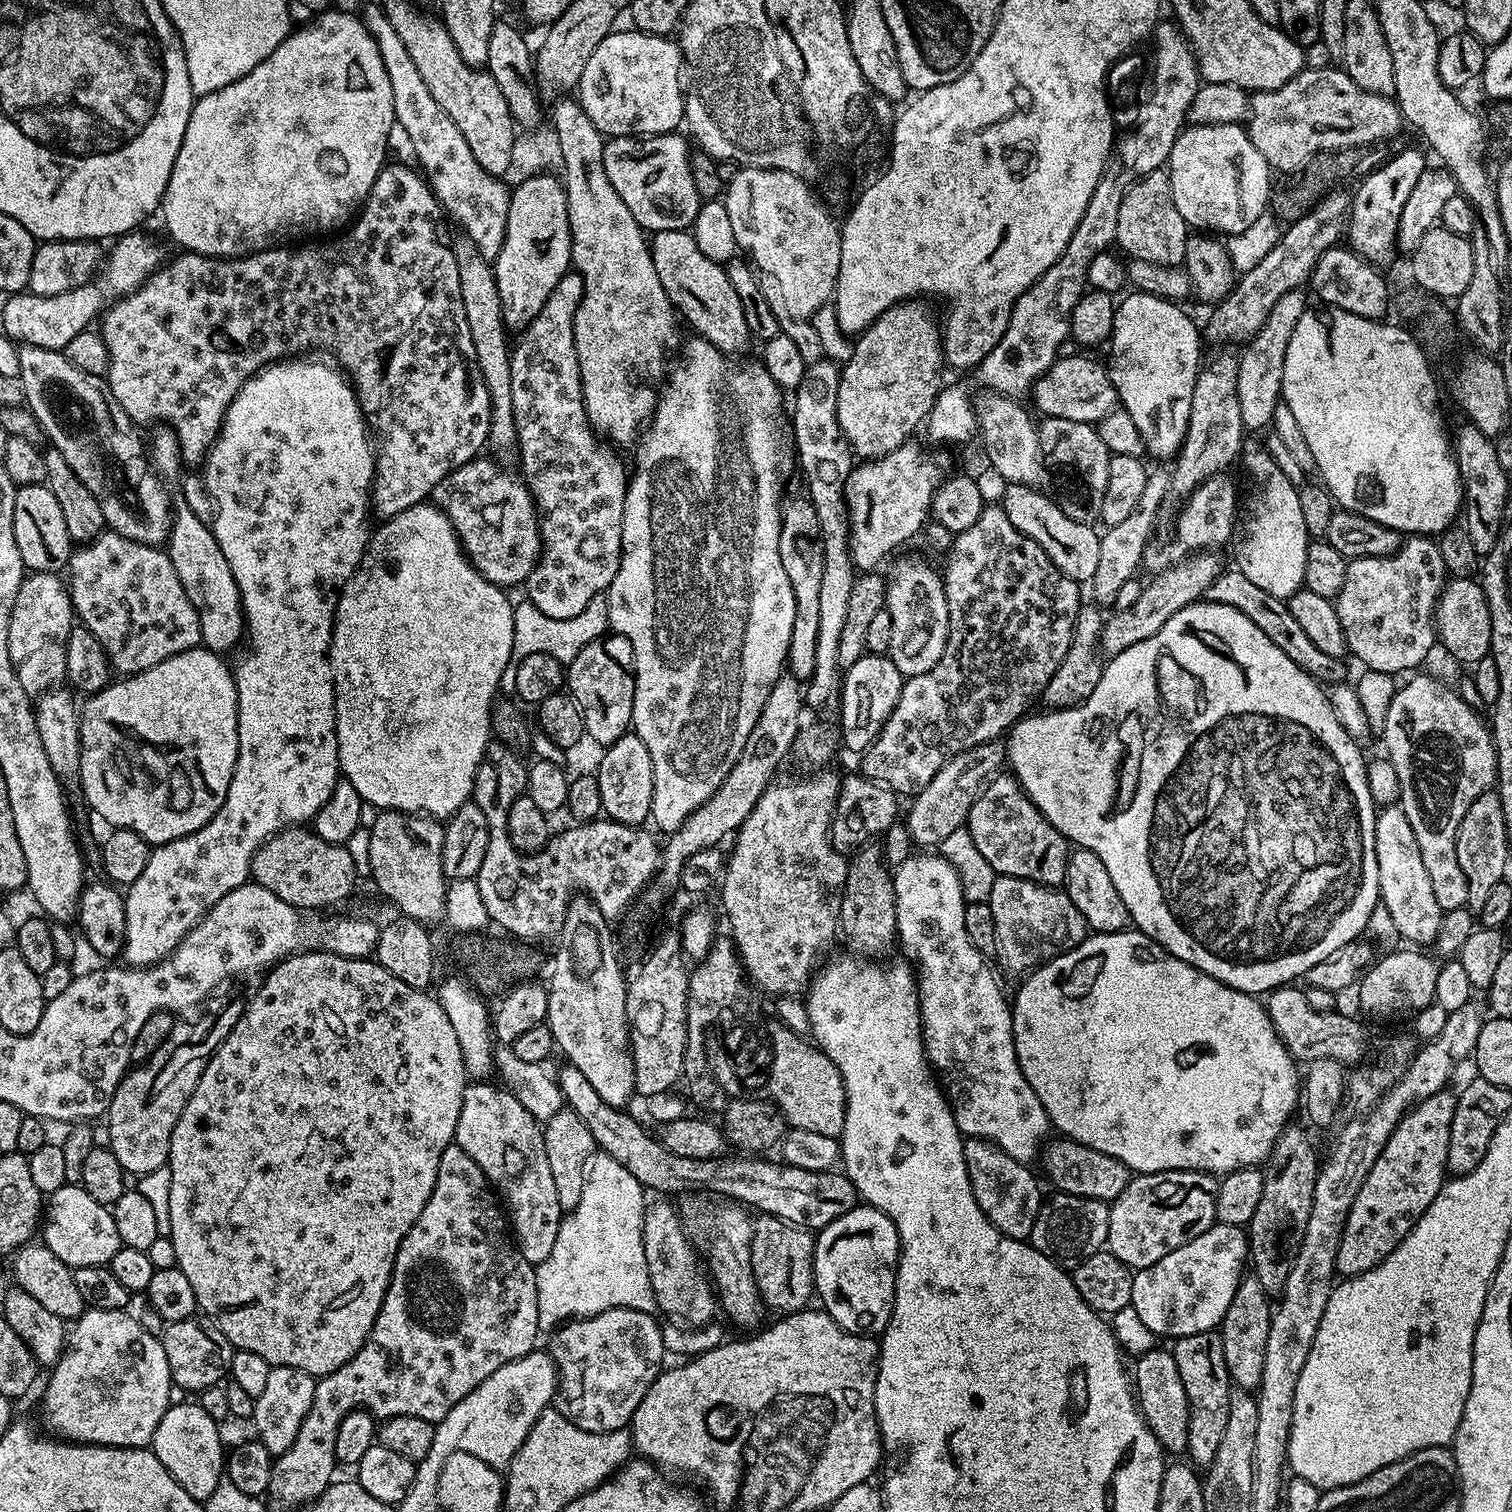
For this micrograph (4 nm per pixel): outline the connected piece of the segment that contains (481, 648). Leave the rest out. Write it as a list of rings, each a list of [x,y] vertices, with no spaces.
[[[425,502],[423,504],[415,504],[410,506],[410,510],[402,510],[402,514],[387,517],[383,521],[381,528],[377,527],[372,533],[372,537],[368,539],[368,548],[364,551],[364,557],[360,563],[360,567],[349,580],[344,583],[344,587],[340,590],[340,601],[336,603],[336,621],[332,627],[332,649],[328,651],[328,657],[332,660],[332,681],[336,687],[336,733],[338,734],[338,758],[340,759],[340,770],[343,779],[350,782],[350,786],[354,786],[354,790],[358,790],[358,794],[366,803],[373,803],[379,810],[387,810],[389,812],[406,812],[409,814],[424,813],[433,818],[450,818],[459,808],[469,803],[472,795],[472,787],[474,786],[474,778],[478,766],[486,759],[486,753],[489,751],[488,736],[493,735],[492,730],[492,706],[500,692],[500,679],[502,678],[502,670],[506,670],[511,665],[511,650],[514,641],[514,614],[513,601],[508,601],[509,593],[505,589],[500,588],[494,582],[490,582],[486,578],[482,578],[482,574],[478,574],[478,570],[472,565],[471,560],[464,554],[464,548],[460,544],[460,540],[456,537],[456,531],[451,522],[446,518],[446,514],[441,508],[437,508],[435,503]]]

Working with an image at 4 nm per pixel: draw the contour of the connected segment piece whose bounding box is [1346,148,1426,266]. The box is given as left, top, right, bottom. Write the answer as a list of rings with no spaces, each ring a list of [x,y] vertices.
[[[1408,148],[1384,161],[1380,167],[1369,172],[1359,181],[1356,196],[1351,197],[1350,211],[1346,221],[1346,244],[1357,256],[1377,266],[1385,266],[1392,260],[1392,252],[1397,251],[1396,231],[1402,218],[1402,206],[1410,198],[1410,190],[1423,174],[1426,161],[1416,148]]]

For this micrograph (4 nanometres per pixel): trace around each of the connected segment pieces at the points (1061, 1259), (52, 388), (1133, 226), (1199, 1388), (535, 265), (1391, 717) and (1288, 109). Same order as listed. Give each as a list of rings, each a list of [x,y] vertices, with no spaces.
[[[1064,1192],[1053,1195],[1049,1200],[1047,1197],[1041,1203],[1038,1214],[1034,1218],[1030,1243],[1061,1268],[1071,1270],[1107,1245],[1110,1207],[1107,1203],[1094,1198]]]
[[[20,344],[18,366],[20,385],[24,388],[24,404],[34,414],[34,418],[43,428],[51,447],[57,448],[70,462],[70,470],[82,478],[82,482],[98,498],[102,506],[105,525],[111,531],[122,534],[134,542],[163,545],[172,529],[173,501],[168,501],[165,481],[154,471],[146,455],[146,444],[140,441],[137,425],[124,413],[122,406],[112,398],[107,379],[91,376],[65,358],[63,351],[55,348],[43,348],[33,344]]]
[[[1167,171],[1151,172],[1129,186],[1122,198],[1122,206],[1118,208],[1116,244],[1121,253],[1129,252],[1128,256],[1133,261],[1144,260],[1146,263],[1175,268],[1183,265],[1189,235],[1188,224],[1182,214],[1178,214],[1178,206],[1174,206]]]
[[[1213,1330],[1211,1332],[1203,1332],[1202,1334],[1181,1336],[1173,1344],[1176,1345],[1171,1345],[1170,1351],[1172,1357],[1174,1358],[1174,1362],[1178,1366],[1178,1374],[1182,1378],[1182,1386],[1186,1390],[1186,1398],[1188,1399],[1188,1446],[1186,1449],[1186,1456],[1193,1465],[1207,1466],[1214,1462],[1214,1454],[1218,1454],[1218,1446],[1222,1442],[1222,1433],[1226,1431],[1226,1418],[1230,1418],[1230,1402],[1228,1400],[1232,1397],[1234,1391],[1234,1385],[1232,1383],[1232,1379],[1228,1377],[1228,1367],[1226,1366],[1224,1355],[1222,1354],[1222,1338],[1220,1337],[1219,1331]]]
[[[539,175],[527,178],[511,189],[512,205],[506,218],[506,235],[502,250],[494,261],[498,298],[502,306],[504,326],[509,330],[523,330],[546,306],[546,298],[554,292],[560,279],[570,270],[572,264],[572,231],[568,221],[568,203],[564,185],[555,175]]]
[[[1416,676],[1397,687],[1382,729],[1384,748],[1400,783],[1398,806],[1410,818],[1441,913],[1468,903],[1466,874],[1458,866],[1458,826],[1466,818],[1470,802],[1496,782],[1496,747],[1489,725],[1480,714],[1451,687],[1443,688],[1428,676]]]
[[[1329,66],[1322,70],[1314,70],[1313,68],[1305,67],[1303,72],[1299,72],[1294,78],[1290,78],[1290,82],[1286,82],[1286,86],[1278,86],[1278,90],[1274,90],[1273,92],[1251,93],[1248,102],[1246,131],[1250,138],[1250,142],[1254,142],[1254,147],[1258,149],[1258,154],[1262,154],[1262,158],[1266,158],[1269,169],[1276,171],[1277,168],[1278,171],[1284,172],[1283,174],[1291,174],[1299,170],[1302,165],[1308,163],[1309,159],[1318,152],[1335,152],[1337,148],[1357,148],[1363,144],[1379,144],[1381,142],[1391,141],[1391,136],[1399,130],[1400,124],[1402,128],[1400,108],[1396,105],[1395,99],[1362,90],[1362,86],[1355,84],[1355,82],[1348,77],[1348,73],[1341,70],[1339,67]]]

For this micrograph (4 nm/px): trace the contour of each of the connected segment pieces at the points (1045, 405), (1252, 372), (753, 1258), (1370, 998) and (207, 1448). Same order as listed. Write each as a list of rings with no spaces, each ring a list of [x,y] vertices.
[[[1061,355],[1036,380],[1032,387],[1030,400],[1036,403],[1041,417],[1070,418],[1070,422],[1086,422],[1097,425],[1106,414],[1118,407],[1114,382],[1108,377],[1107,367],[1103,363],[1091,360],[1091,355]]]
[[[1303,291],[1287,292],[1274,302],[1270,314],[1251,340],[1243,345],[1238,359],[1238,407],[1242,409],[1242,422],[1245,429],[1267,429],[1272,422],[1274,406],[1282,403],[1282,366],[1286,358],[1286,346],[1290,346],[1290,334],[1294,334],[1294,326],[1298,326],[1298,318],[1306,310]]]
[[[757,1215],[752,1221],[752,1249],[750,1250],[750,1262],[754,1270],[754,1282],[758,1286],[760,1302],[765,1309],[772,1308],[776,1314],[798,1312],[809,1307],[814,1296],[814,1274],[812,1263],[814,1262],[814,1246],[816,1237],[807,1228],[799,1228],[796,1224],[788,1224],[777,1216]]]
[[[1409,948],[1392,952],[1369,967],[1360,978],[1358,1002],[1364,1015],[1378,1020],[1386,1020],[1400,1014],[1415,1014],[1435,1001],[1435,983],[1438,982],[1439,961],[1424,953],[1425,951]]]
[[[173,1403],[162,1414],[162,1422],[158,1422],[158,1430],[154,1430],[154,1438],[150,1445],[151,1455],[155,1456],[166,1470],[194,1499],[204,1502],[218,1486],[226,1472],[226,1447],[220,1441],[218,1424],[200,1408],[199,1403]]]

